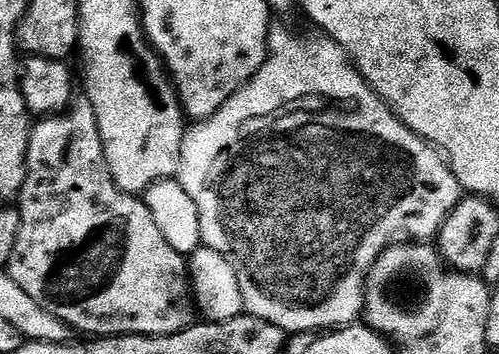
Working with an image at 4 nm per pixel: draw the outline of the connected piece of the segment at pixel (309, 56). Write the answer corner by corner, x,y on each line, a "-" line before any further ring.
275,23
271,27
264,66
260,66
257,74
239,92
232,94
232,98
228,98
216,114
187,127
176,177
184,190
188,190
188,198
196,202
196,210
200,210
203,245
216,250
216,254
224,254
224,258
232,262
232,270
236,270
236,278
240,282
245,311
256,318
264,318
264,322
272,322
272,326
280,326
288,334
337,330
355,323
364,312
366,273
377,262
378,255
395,242
433,241
446,217
464,198
460,182
443,153
396,118
392,109
387,108
385,102
370,89
351,62
350,55
335,40
325,34
314,35
318,36
293,32
286,24

